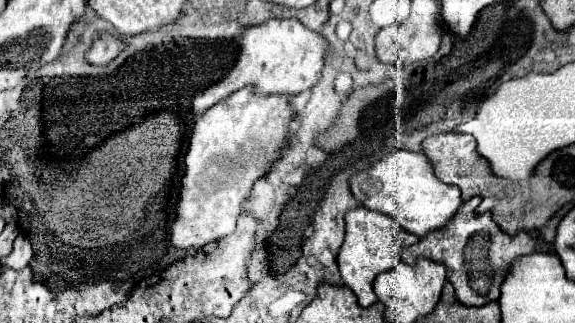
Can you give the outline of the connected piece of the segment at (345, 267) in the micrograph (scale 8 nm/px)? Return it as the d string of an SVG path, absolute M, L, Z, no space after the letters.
M356 207L346 213L346 241L340 247L338 267L344 285L358 297L360 307L370 307L376 303L372 293L374 277L392 269L400 261L400 251L414 243L418 243L418 237L406 233L390 215L370 211L366 207Z

